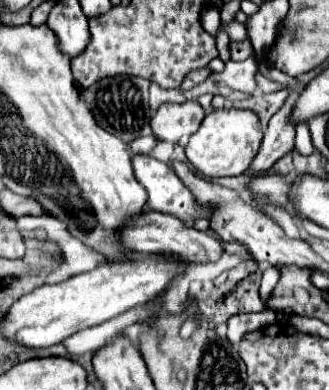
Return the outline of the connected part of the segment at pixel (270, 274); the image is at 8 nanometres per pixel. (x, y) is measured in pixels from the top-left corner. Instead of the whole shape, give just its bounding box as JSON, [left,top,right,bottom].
[261,267,281,301]

